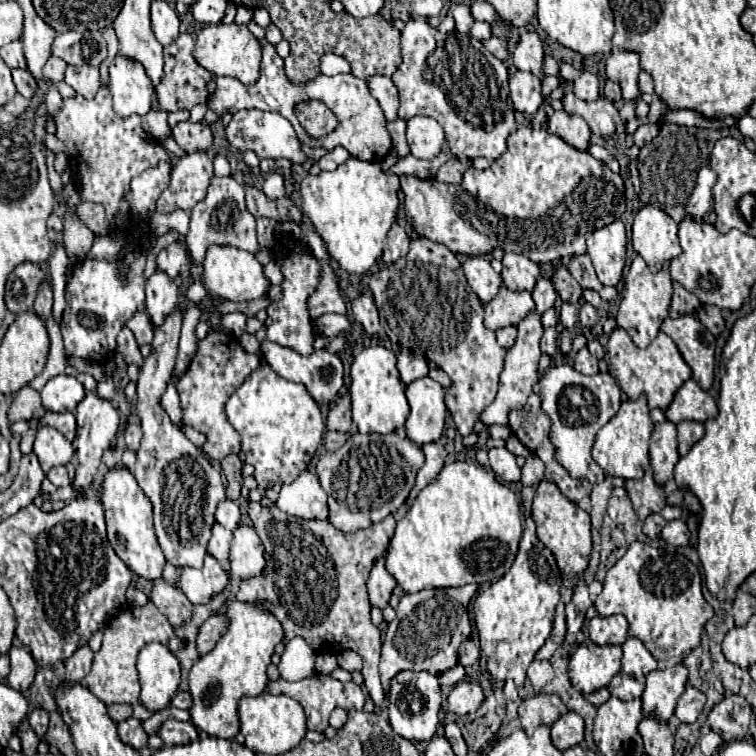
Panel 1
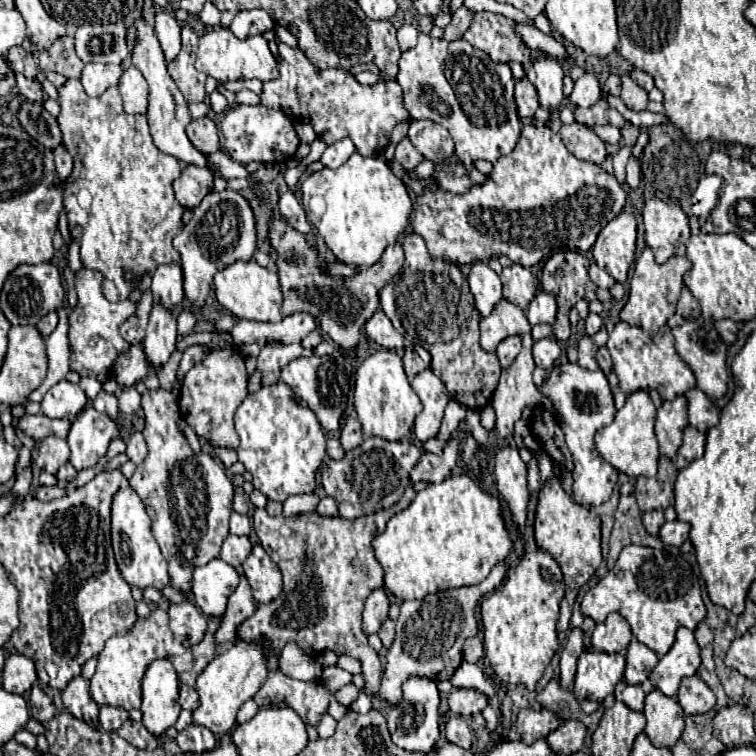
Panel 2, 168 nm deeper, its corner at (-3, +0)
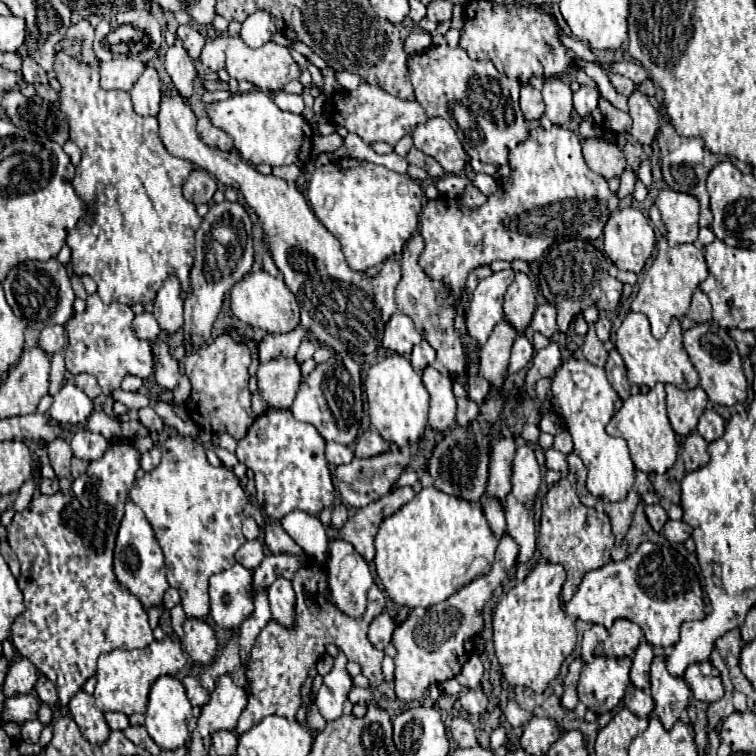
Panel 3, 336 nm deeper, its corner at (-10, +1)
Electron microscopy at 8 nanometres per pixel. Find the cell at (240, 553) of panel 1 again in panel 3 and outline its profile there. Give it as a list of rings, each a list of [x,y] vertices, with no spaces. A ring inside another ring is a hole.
[[[276,578],[268,588],[268,598],[272,608],[272,620],[276,620],[280,626],[288,630],[296,630],[296,620],[294,620],[296,598],[292,590],[292,582],[284,578]]]

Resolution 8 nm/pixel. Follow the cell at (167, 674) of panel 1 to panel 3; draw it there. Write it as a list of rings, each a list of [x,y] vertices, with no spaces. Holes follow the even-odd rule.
[[[162,676],[152,684],[148,700],[148,710],[146,710],[146,730],[150,738],[162,748],[162,750],[176,750],[182,748],[188,740],[188,720],[192,718],[192,706],[190,700],[186,698],[184,686],[178,678],[172,676]]]

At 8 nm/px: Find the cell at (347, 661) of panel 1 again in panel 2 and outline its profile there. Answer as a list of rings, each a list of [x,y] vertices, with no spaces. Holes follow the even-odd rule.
[[[341,655],[339,657],[339,663],[337,663],[341,669],[345,669],[345,671],[349,671],[351,675],[357,675],[357,673],[361,673],[361,663],[357,661],[357,659],[353,659],[353,657],[349,657],[349,655]]]

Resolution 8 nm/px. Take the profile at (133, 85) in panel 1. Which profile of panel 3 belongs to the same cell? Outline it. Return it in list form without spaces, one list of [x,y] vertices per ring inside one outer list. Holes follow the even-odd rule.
[[[148,66],[144,74],[140,76],[140,80],[134,84],[134,88],[130,90],[134,110],[140,116],[156,116],[160,110],[162,92],[164,88],[162,88],[162,80],[158,72],[152,66]]]

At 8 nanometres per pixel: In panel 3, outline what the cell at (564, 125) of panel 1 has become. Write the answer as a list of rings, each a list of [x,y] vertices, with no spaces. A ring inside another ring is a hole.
[[[582,140],[586,164],[606,180],[620,176],[626,170],[626,158],[616,144],[604,140]]]

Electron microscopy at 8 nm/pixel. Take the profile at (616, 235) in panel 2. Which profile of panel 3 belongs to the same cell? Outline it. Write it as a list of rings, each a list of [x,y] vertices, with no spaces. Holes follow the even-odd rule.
[[[638,208],[616,210],[604,226],[604,252],[620,270],[640,274],[654,242],[654,228]]]

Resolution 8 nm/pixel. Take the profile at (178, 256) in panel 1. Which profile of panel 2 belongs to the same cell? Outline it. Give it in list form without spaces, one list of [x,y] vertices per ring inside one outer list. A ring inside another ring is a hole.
[[[177,263],[159,265],[153,273],[153,299],[165,301],[169,309],[175,309],[183,301],[183,271]]]

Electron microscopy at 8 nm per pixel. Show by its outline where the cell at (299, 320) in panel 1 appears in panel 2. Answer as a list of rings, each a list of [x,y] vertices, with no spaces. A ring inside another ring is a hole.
[[[279,341],[267,343],[257,357],[257,369],[263,373],[263,385],[277,381],[281,369],[293,361],[293,357],[301,357],[301,353],[303,345],[283,345]]]

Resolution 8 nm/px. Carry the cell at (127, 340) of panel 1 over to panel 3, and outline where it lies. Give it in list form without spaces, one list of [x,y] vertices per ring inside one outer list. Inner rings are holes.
[[[144,312],[144,314],[136,316],[132,326],[134,326],[134,332],[140,340],[156,340],[160,336],[160,326],[158,326],[154,314]]]

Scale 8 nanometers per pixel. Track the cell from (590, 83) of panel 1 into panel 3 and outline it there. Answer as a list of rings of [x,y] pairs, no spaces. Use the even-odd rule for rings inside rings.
[[[582,86],[578,92],[574,92],[574,112],[580,116],[580,118],[586,118],[592,114],[592,110],[598,106],[598,90],[596,88],[588,88],[588,86]]]

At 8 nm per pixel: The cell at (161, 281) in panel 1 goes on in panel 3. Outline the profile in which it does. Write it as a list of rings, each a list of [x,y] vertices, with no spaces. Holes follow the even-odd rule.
[[[164,340],[154,342],[154,356],[156,356],[156,372],[154,372],[156,384],[162,386],[164,390],[172,392],[178,384],[180,372],[178,372],[178,362],[170,354],[168,344]]]

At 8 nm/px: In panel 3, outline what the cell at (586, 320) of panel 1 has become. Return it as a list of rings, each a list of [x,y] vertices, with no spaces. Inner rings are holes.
[[[600,316],[598,322],[596,322],[596,332],[598,332],[598,338],[600,338],[602,342],[608,342],[608,338],[610,338],[610,328],[612,328],[610,320],[608,320],[606,316]]]

